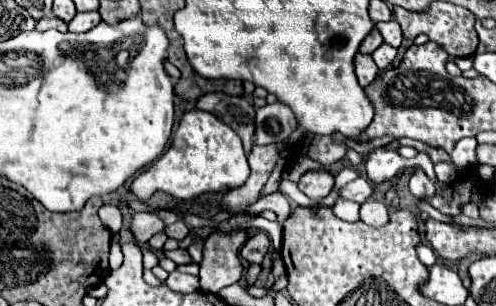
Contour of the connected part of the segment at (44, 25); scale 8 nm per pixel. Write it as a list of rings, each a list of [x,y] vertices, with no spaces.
[[[42,17],[36,23],[36,31],[48,31],[48,29],[58,29],[58,31],[66,33],[68,31],[68,25],[64,21],[60,21],[58,17]]]

